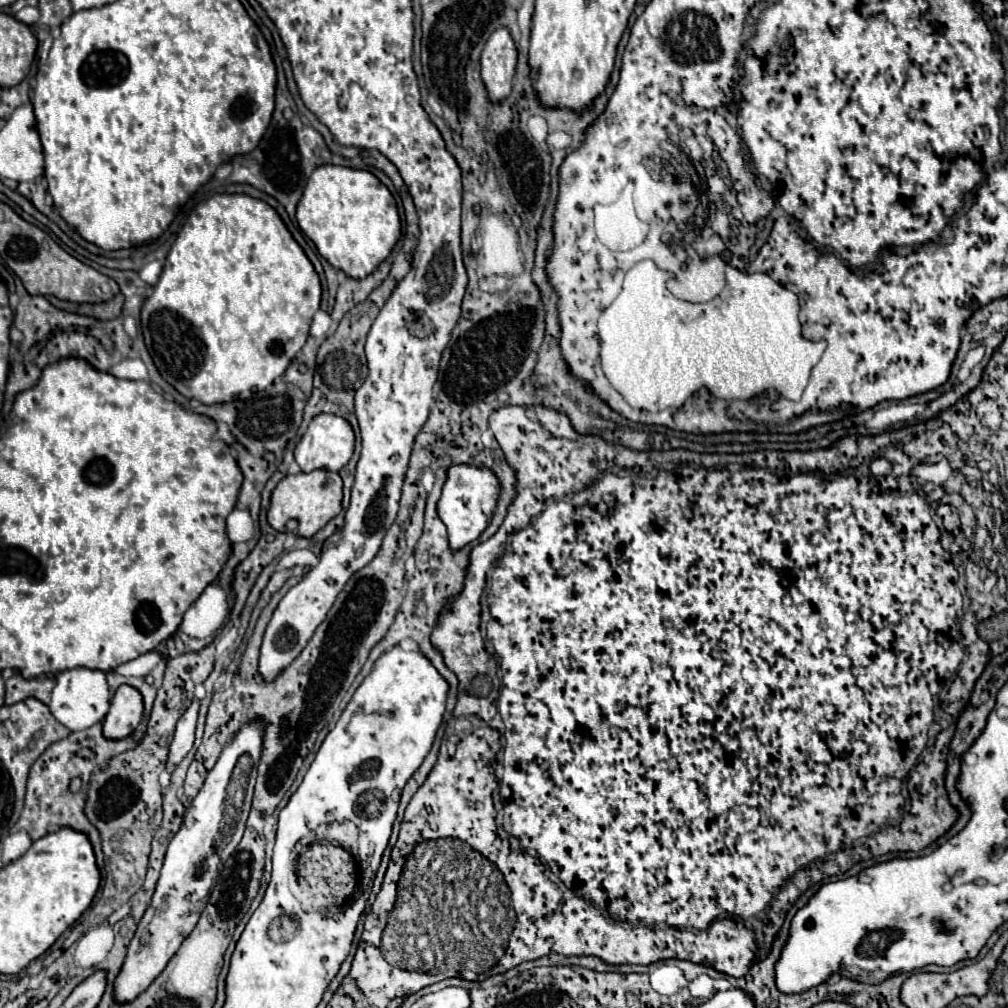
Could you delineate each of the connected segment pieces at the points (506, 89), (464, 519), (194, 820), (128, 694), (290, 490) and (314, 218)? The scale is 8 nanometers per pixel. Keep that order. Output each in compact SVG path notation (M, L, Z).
M498 28L486 42L480 60L480 76L484 80L488 100L492 104L504 102L512 92L512 78L516 68L516 46L506 28Z
M454 464L446 472L446 482L442 486L442 496L436 502L436 512L446 524L450 546L462 548L474 542L488 526L492 514L496 512L500 494L500 478L488 466L476 464Z
M246 724L222 750L216 766L206 776L206 782L198 796L192 800L188 810L184 812L184 820L180 830L170 840L164 866L160 872L160 880L156 884L156 892L150 900L150 906L146 908L142 920L138 922L138 930L128 946L124 964L114 980L114 1000L116 1004L128 1004L144 992L156 976L166 968L168 960L176 954L184 938L192 932L196 926L200 912L204 910L210 892L216 884L216 876L220 876L222 862L220 856L212 850L212 842L222 826L222 814L224 814L224 798L226 788L232 776L232 770L240 756L248 754L252 762L258 762L260 750L262 750L262 724Z
M120 686L112 698L110 710L102 722L104 738L122 740L128 738L142 718L142 696L132 686Z
M314 470L310 474L294 474L286 476L278 482L272 492L270 508L268 508L268 522L278 532L292 532L302 538L312 538L318 530L322 530L340 510L343 498L343 481L336 472L328 470Z
M330 164L316 168L298 202L296 220L318 252L350 278L374 272L400 238L400 216L390 190L372 172L356 168Z

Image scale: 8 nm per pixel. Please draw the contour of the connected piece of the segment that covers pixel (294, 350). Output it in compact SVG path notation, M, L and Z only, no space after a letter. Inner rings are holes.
M216 194L212 198L208 198L206 202L200 202L192 214L188 216L186 224L182 226L178 238L174 240L166 262L164 262L164 270L162 276L158 280L158 284L152 290L152 296L144 302L142 308L142 334L144 334L144 342L146 348L158 368L158 372L162 374L162 378L172 384L182 396L186 398L196 398L202 404L220 404L220 402L232 402L232 400L246 400L248 396L262 392L266 386L270 386L274 382L274 378L282 376L286 372L286 368L290 366L290 362L296 358L296 354L300 352L300 348L304 346L306 338L308 338L308 330L310 330L310 322L314 318L314 314L320 308L320 278L314 270L314 266L310 264L310 260L306 258L304 250L298 246L298 242L292 238L292 234L288 232L288 228L284 226L282 218L278 216L278 212L268 206L262 200L256 200L252 196L246 194Z

